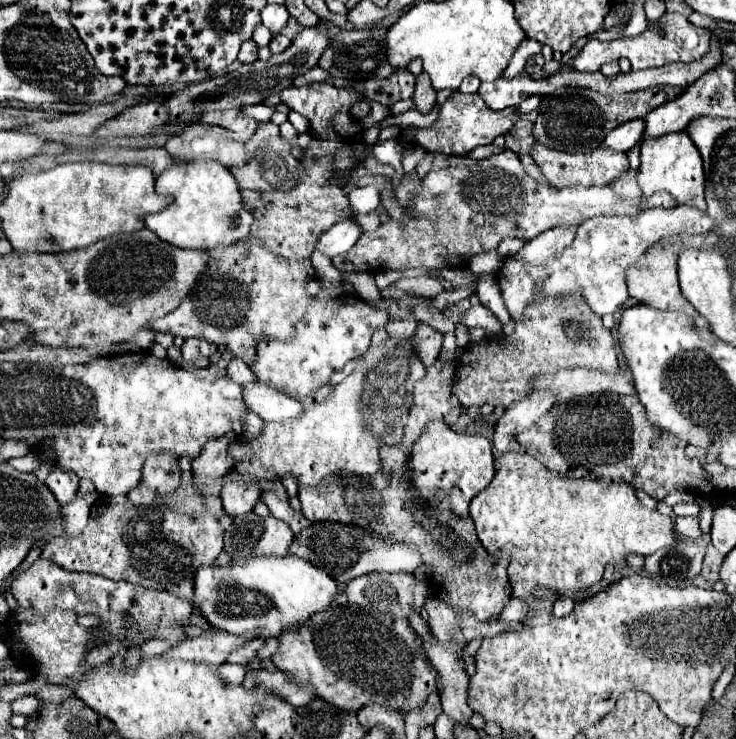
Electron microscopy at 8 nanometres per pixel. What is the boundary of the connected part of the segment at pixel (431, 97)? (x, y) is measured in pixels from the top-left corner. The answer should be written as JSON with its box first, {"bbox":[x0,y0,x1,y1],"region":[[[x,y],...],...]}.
{"bbox":[413,72,437,114],"region":[[[421,72],[417,76],[417,86],[415,86],[415,92],[413,92],[413,100],[415,100],[415,108],[423,114],[427,114],[433,104],[435,104],[435,96],[437,92],[433,90],[431,86],[431,80],[425,76],[425,72]]]}

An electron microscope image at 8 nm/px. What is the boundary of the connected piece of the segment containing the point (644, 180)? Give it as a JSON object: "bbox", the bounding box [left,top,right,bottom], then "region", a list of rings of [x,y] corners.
{"bbox":[639,132,705,210],"region":[[[673,132],[659,138],[647,138],[641,142],[641,166],[639,166],[639,186],[645,196],[651,196],[653,192],[665,190],[669,192],[679,204],[695,206],[699,210],[705,210],[705,172],[703,172],[703,160],[689,138],[689,134]]]}

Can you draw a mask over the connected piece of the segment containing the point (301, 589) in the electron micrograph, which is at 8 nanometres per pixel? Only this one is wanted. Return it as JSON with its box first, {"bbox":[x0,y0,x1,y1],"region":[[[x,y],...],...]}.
{"bbox":[193,556,337,638],"region":[[[257,556],[229,566],[201,566],[193,582],[193,604],[217,630],[229,634],[259,632],[261,638],[279,630],[291,630],[307,622],[311,614],[331,606],[337,582],[321,568],[299,556]]]}

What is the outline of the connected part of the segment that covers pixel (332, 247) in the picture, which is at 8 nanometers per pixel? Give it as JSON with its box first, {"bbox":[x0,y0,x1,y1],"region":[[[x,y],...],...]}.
{"bbox":[317,218,363,258],"region":[[[347,218],[335,226],[329,228],[329,232],[325,232],[319,242],[317,242],[317,250],[321,250],[325,256],[333,258],[337,254],[345,254],[353,248],[353,244],[359,240],[359,236],[363,234],[363,228],[357,220]]]}

